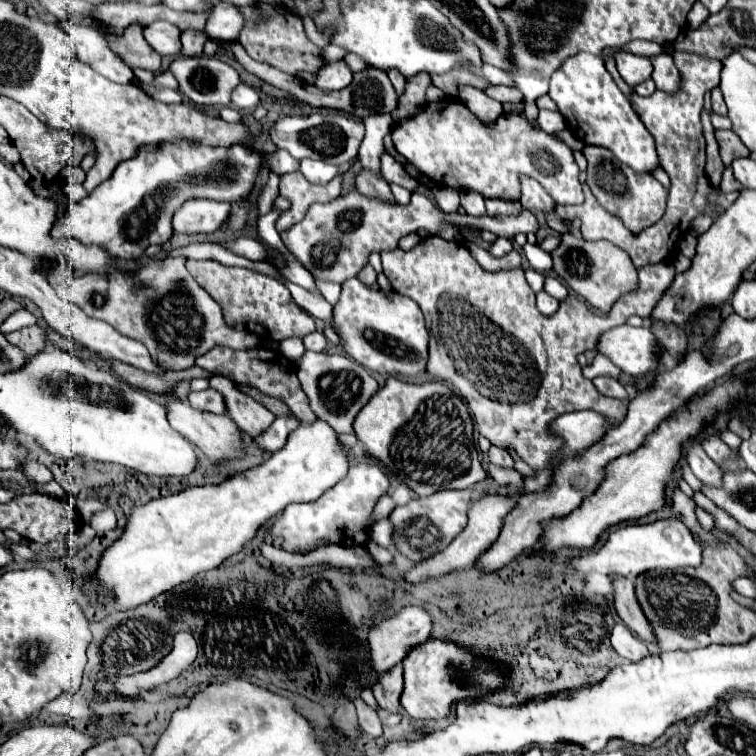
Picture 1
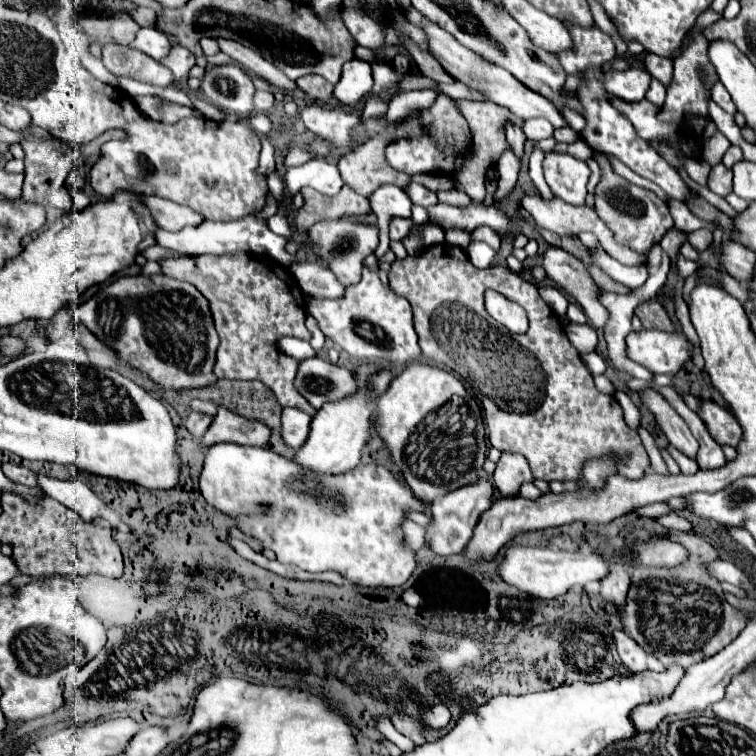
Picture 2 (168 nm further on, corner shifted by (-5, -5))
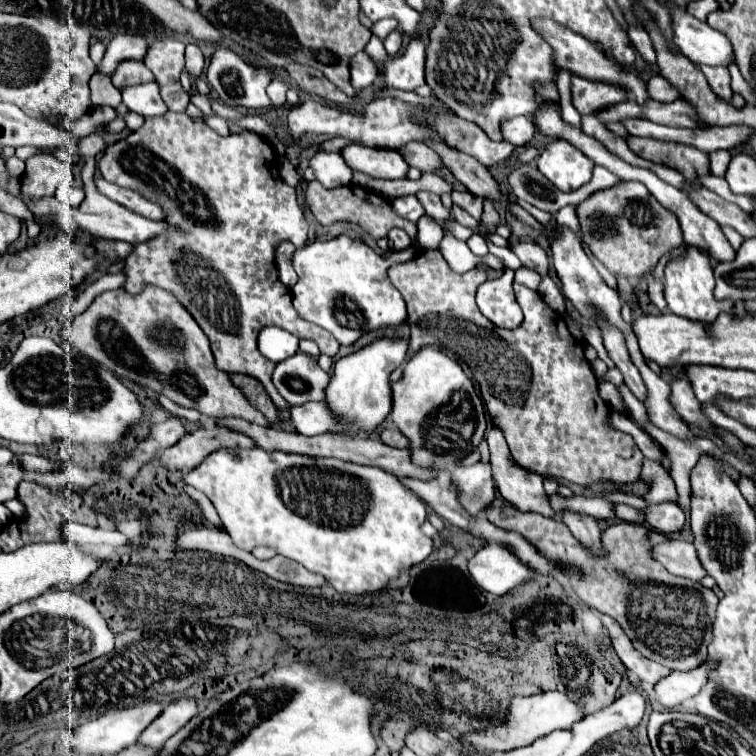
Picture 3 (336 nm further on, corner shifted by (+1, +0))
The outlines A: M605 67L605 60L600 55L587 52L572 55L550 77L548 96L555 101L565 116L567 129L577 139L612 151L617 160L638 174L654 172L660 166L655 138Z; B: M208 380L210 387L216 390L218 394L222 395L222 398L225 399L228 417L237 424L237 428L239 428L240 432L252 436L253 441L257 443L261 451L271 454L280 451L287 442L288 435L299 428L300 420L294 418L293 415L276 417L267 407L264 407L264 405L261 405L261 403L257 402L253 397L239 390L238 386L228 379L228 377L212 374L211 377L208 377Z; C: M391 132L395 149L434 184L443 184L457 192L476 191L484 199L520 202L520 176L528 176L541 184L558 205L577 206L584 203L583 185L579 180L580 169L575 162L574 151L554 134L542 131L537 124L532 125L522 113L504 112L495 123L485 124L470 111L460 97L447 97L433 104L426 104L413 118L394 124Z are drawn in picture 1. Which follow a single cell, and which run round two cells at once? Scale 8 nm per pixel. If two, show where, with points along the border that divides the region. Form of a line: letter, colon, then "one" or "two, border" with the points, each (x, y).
A: one
B: two, border (276, 417), (258, 435), (252, 436)
C: one

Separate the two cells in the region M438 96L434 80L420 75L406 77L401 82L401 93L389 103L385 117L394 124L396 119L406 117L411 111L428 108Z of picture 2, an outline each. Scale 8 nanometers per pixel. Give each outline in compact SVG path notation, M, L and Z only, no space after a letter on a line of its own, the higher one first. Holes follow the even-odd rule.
M416 75L415 77L406 77L406 79L401 82L401 91L433 88L436 88L434 80L426 78L426 76Z
M436 88L401 91L389 103L385 117L390 124L394 124L396 119L406 117L411 111L421 111L421 109L428 108L438 96Z

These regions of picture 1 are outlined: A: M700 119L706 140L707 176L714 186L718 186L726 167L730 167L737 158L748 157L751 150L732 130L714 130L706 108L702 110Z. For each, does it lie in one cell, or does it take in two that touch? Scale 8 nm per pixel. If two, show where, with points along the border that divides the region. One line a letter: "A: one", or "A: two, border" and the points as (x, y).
A: two, border (714, 130), (713, 134), (716, 138), (719, 155), (725, 167)

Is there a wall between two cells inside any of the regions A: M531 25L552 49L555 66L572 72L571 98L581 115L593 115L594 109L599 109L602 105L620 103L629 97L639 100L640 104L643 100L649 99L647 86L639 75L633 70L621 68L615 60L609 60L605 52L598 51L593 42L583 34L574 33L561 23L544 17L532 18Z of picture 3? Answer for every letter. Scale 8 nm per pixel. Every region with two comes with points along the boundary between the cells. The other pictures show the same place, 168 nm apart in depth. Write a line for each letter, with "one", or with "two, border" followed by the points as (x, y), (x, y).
A: two, border (572, 74), (617, 83), (624, 87), (630, 96)

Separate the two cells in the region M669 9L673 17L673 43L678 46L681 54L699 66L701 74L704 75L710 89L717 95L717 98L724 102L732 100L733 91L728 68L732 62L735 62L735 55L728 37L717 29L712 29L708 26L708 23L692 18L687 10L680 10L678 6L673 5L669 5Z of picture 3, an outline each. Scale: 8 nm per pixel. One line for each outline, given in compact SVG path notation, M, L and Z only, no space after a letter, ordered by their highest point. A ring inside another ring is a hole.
M669 5L673 17L673 43L681 54L698 66L725 67L735 62L732 43L726 35L700 22L687 10Z
M699 66L710 89L724 102L732 100L731 75L725 67Z

